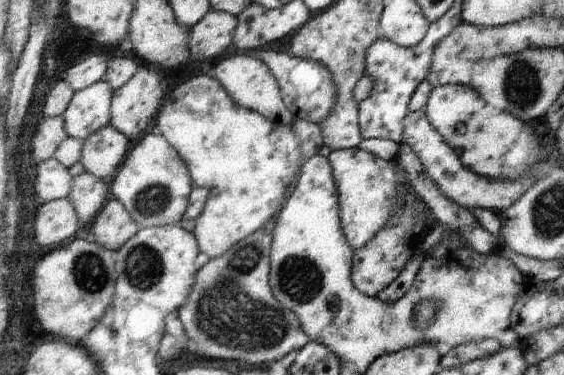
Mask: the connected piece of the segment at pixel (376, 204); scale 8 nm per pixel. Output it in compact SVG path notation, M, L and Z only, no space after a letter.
M359 147L326 151L325 156L336 183L343 233L352 249L359 249L384 229L392 213L400 208L398 191L411 185L405 179L405 173L397 173L400 167L396 160L385 161Z

